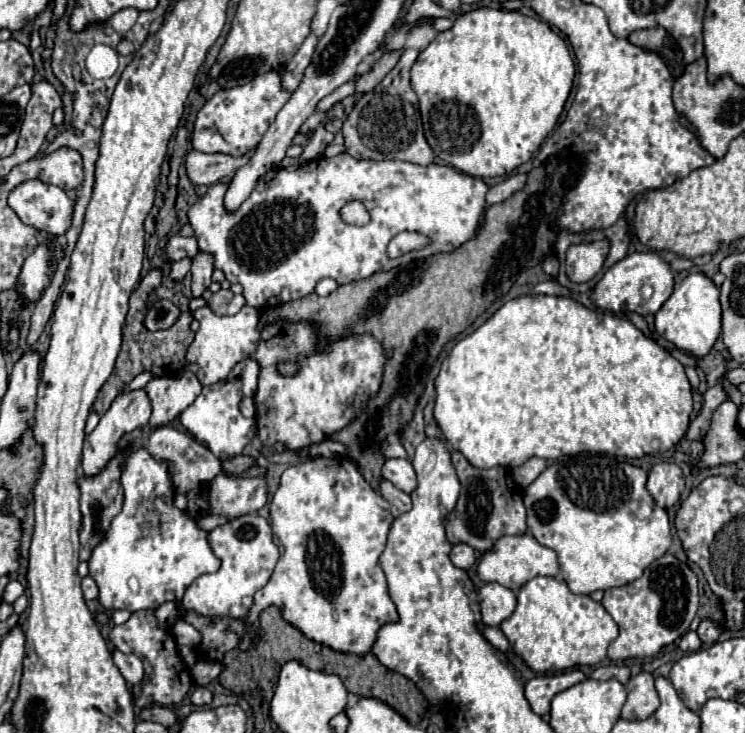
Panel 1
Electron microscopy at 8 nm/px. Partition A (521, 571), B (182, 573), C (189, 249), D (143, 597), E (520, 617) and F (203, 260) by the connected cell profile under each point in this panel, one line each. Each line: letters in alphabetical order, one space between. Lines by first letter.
A
B D
C
E
F

